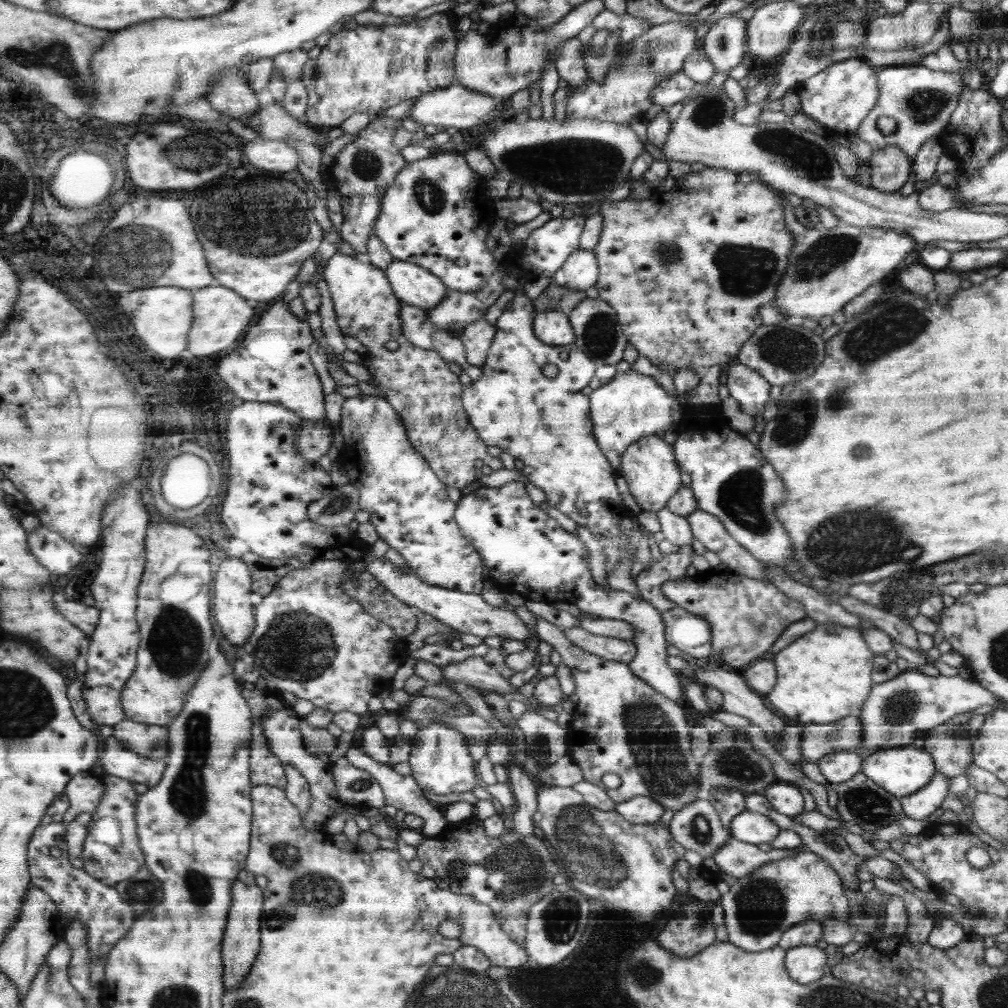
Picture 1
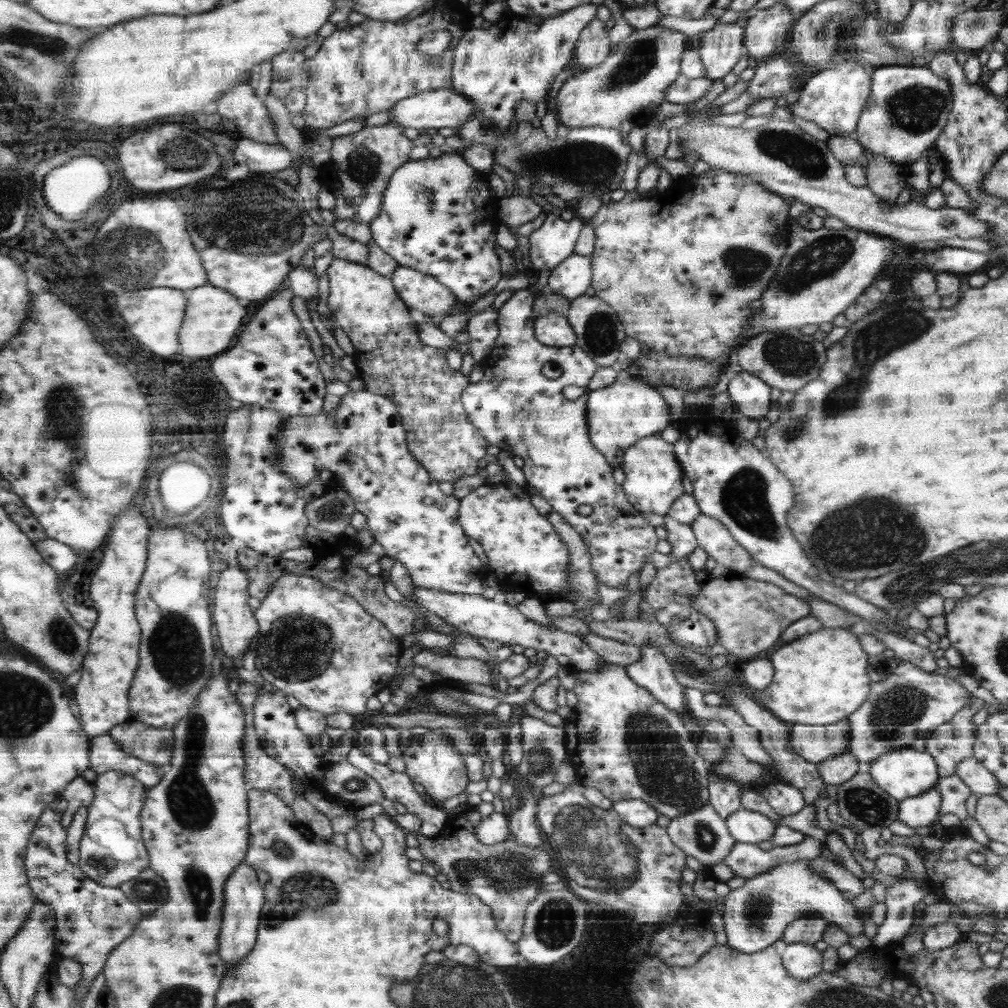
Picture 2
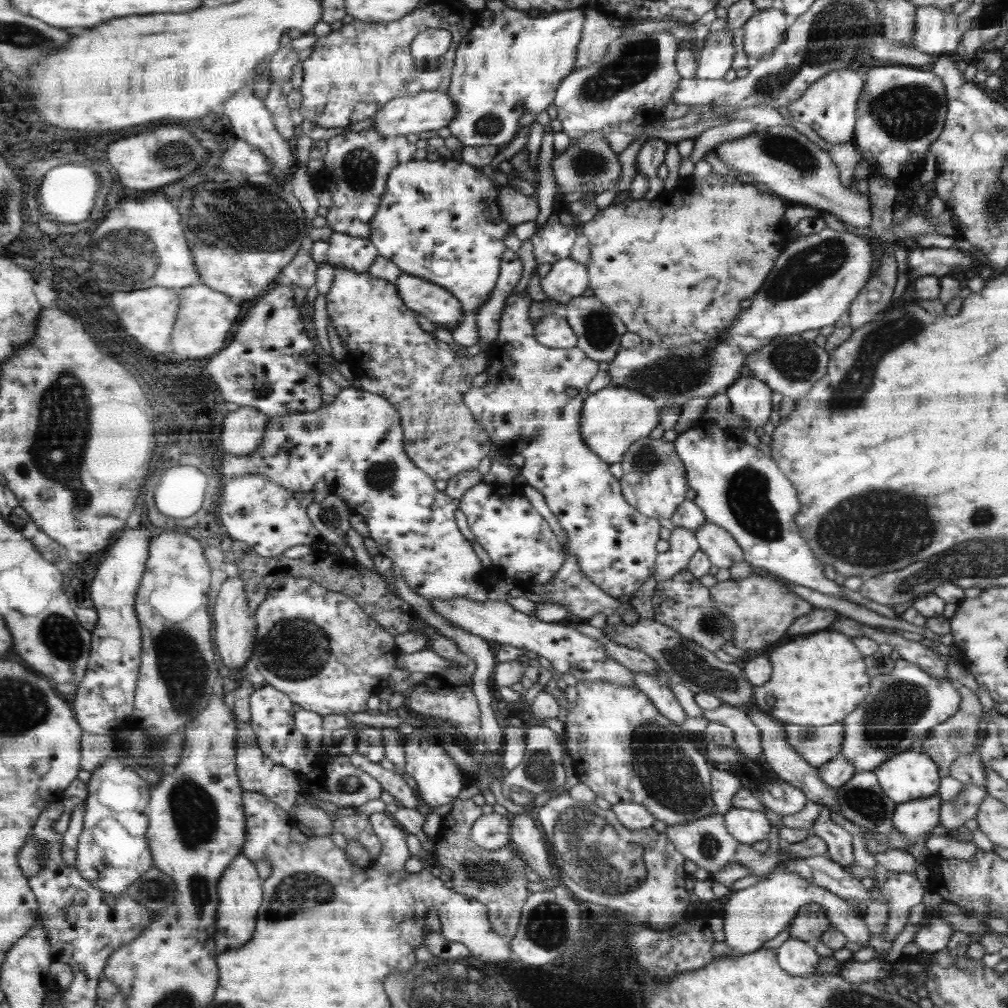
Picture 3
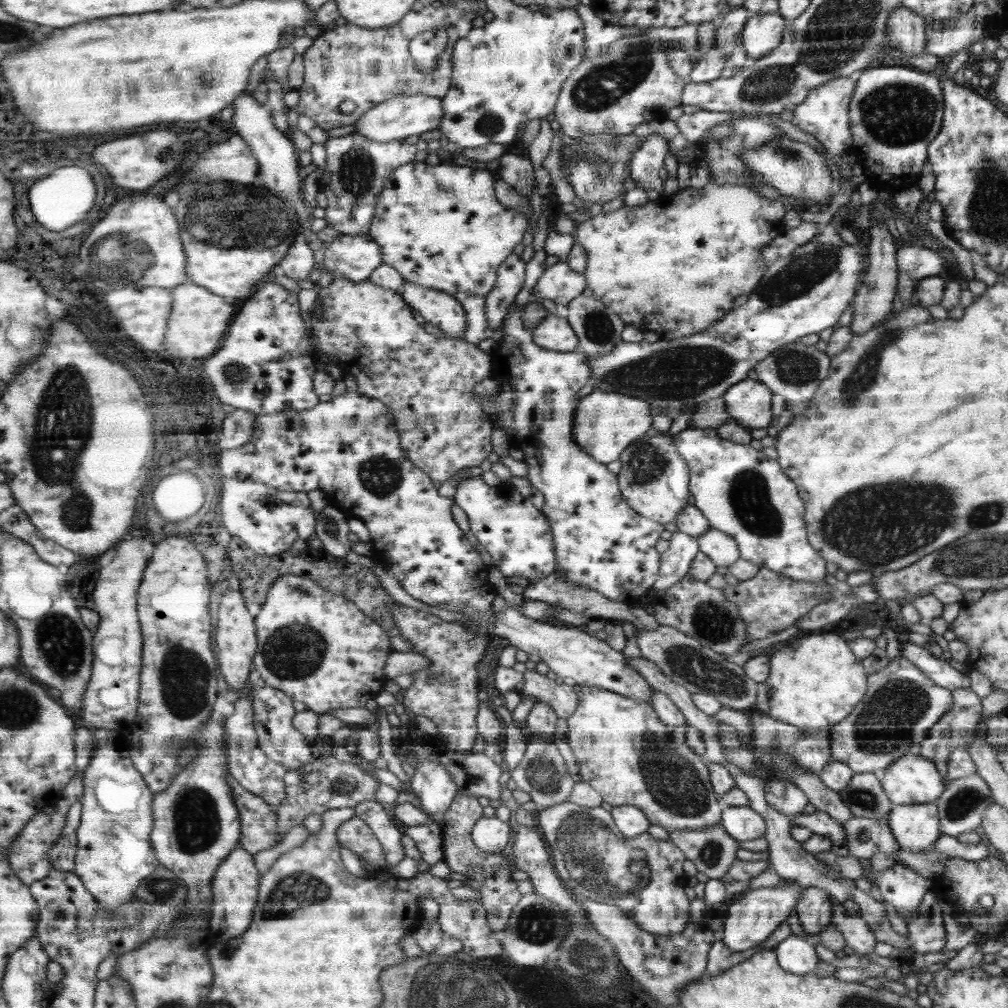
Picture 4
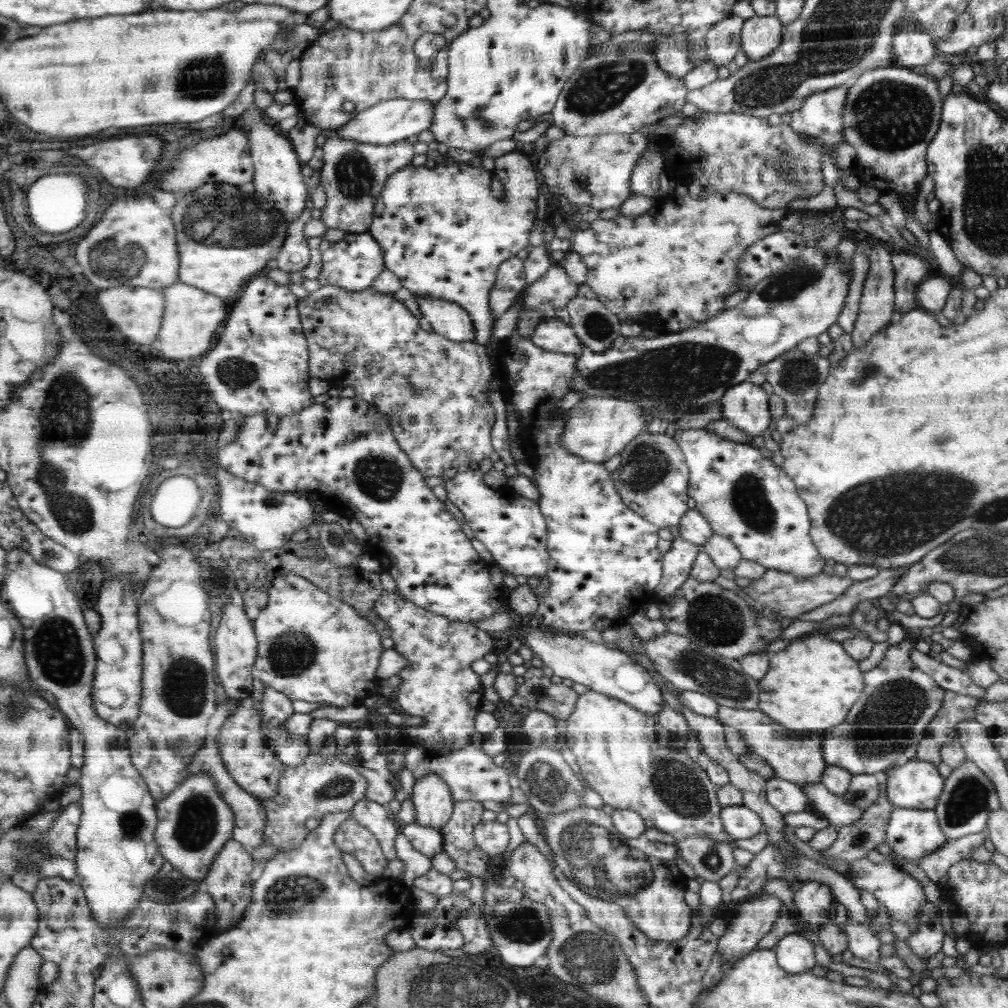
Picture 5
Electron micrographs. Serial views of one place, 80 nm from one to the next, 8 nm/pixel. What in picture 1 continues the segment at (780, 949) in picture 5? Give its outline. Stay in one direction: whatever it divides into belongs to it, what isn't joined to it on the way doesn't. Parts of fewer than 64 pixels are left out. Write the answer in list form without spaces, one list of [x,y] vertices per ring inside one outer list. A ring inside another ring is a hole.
[[[798,946],[786,952],[787,973],[796,982],[810,984],[829,972],[825,950],[813,946]]]

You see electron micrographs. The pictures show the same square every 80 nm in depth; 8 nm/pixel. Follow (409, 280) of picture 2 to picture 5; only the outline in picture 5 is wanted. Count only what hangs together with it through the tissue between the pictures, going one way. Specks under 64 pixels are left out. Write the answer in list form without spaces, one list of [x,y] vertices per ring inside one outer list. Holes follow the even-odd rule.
[[[415,296],[422,315],[430,322],[433,332],[456,342],[475,340],[475,325],[471,315],[459,303],[446,298]]]

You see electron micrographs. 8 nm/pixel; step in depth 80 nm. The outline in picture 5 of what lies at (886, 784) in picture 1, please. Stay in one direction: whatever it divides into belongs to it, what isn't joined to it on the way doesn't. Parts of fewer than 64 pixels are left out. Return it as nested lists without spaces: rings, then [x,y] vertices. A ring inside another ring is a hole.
[[[919,758],[905,759],[888,769],[886,776],[886,792],[892,806],[916,810],[932,810],[945,781],[935,763]]]

